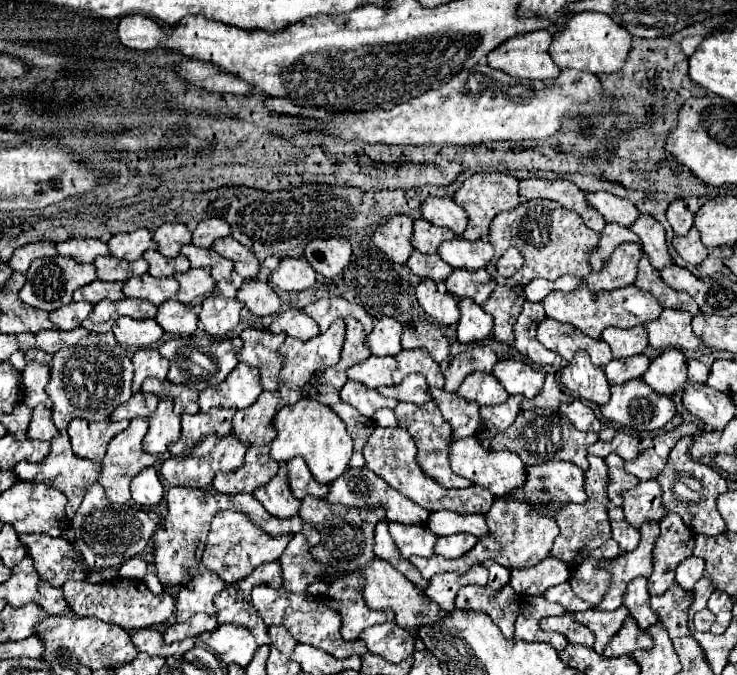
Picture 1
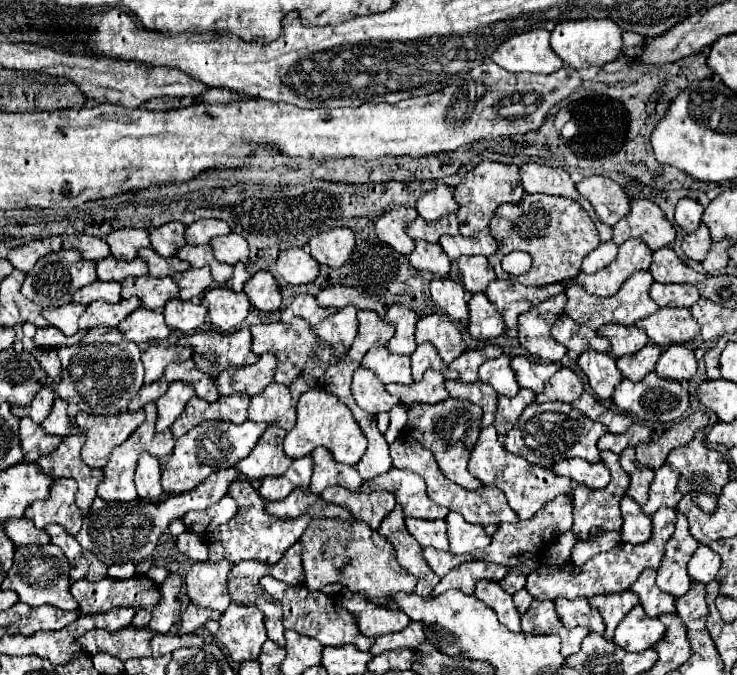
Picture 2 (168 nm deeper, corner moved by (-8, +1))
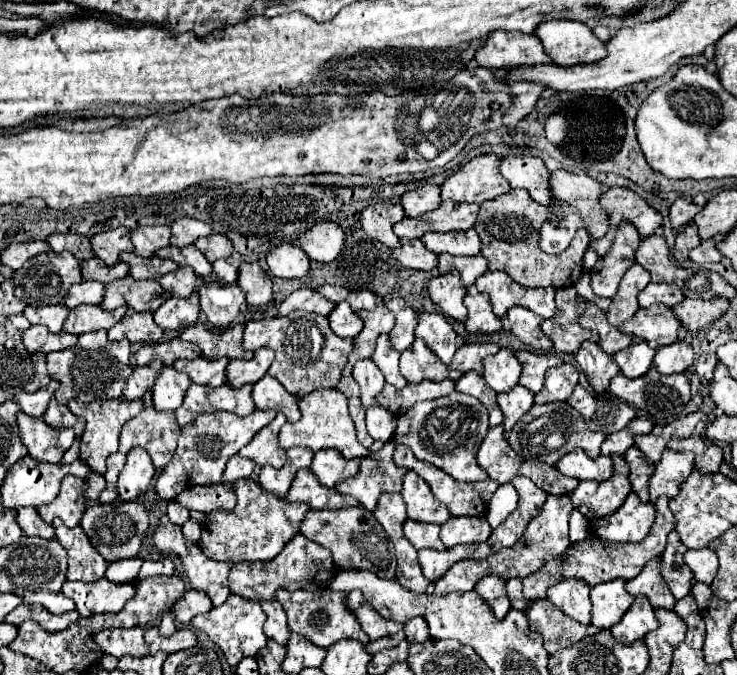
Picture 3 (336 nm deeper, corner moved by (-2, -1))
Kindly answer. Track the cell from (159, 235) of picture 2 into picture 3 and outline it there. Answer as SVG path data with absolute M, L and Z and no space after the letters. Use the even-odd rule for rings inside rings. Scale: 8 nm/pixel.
M156 225L156 227L138 227L132 231L134 253L140 257L152 257L156 249L170 245L170 227Z

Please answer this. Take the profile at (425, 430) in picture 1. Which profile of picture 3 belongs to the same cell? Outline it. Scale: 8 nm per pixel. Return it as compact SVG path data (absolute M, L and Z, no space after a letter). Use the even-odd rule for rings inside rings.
M454 391L442 399L416 403L410 411L400 415L394 441L410 447L418 459L440 467L454 479L474 483L488 477L486 471L482 471L482 467L478 467L476 463L476 451L482 439L486 437L488 427L490 425L488 425L486 407L482 407L478 399L466 393Z

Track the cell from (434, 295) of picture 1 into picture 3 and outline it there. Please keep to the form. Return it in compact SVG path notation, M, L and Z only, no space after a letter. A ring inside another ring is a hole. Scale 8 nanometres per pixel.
M450 271L446 275L438 275L434 279L430 279L430 287L428 287L430 299L442 307L442 311L456 321L464 321L466 319L466 307L462 303L466 289L460 283L460 275L458 271Z

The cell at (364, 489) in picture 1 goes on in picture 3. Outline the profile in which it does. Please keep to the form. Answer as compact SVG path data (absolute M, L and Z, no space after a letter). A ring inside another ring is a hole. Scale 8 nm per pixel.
M414 471L404 475L404 487L402 487L404 503L408 505L408 517L422 521L422 523L436 523L442 525L450 519L450 511L444 503L440 503L428 483L418 477Z

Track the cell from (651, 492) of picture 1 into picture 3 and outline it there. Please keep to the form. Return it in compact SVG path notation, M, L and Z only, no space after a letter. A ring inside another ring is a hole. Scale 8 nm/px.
M666 449L650 479L650 501L654 503L660 495L676 497L680 493L680 485L686 481L692 469L694 469L694 455Z

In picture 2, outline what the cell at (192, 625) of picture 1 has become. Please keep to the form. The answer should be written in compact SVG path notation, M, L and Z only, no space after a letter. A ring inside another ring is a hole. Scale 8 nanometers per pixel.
M188 605L186 611L180 613L180 619L176 623L176 631L180 635L188 635L188 633L194 633L196 629L204 626L206 622L215 618L214 611L208 611L208 609L202 609L202 607L196 607L196 605Z

